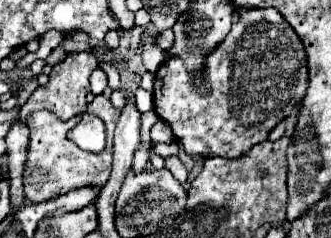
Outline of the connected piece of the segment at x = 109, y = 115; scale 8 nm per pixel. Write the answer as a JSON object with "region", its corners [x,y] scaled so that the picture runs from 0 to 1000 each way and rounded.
{"region":[[[290,399],[278,433],[266,433],[266,475],[296,483],[320,525],[320,626],[308,643],[260,643],[205,592],[199,559],[242,508],[242,483],[218,492],[211,508],[187,517],[151,466],[109,466],[85,492],[79,525],[91,542],[91,609],[85,609],[85,668],[73,702],[73,819],[97,845],[139,845],[175,819],[193,819],[230,786],[308,786],[326,761],[332,702],[338,702],[338,567],[363,492],[363,466],[338,450],[320,399]]]}

